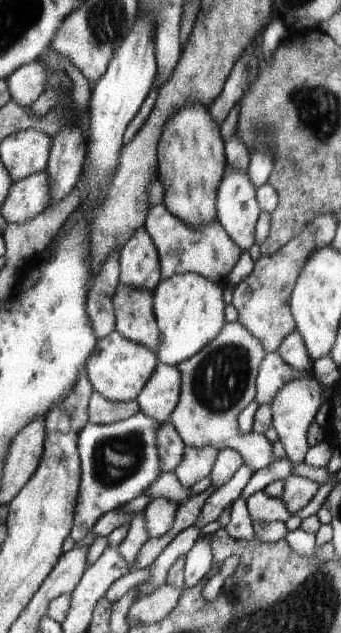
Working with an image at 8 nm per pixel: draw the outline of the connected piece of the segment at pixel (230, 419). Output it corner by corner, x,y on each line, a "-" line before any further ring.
235,321
226,322
213,342
175,365
181,374
181,390
169,421
186,447
239,451
243,465
251,466
254,473
278,459
267,439
254,433
246,437
238,427
239,414
256,398
257,375
265,355
257,338

